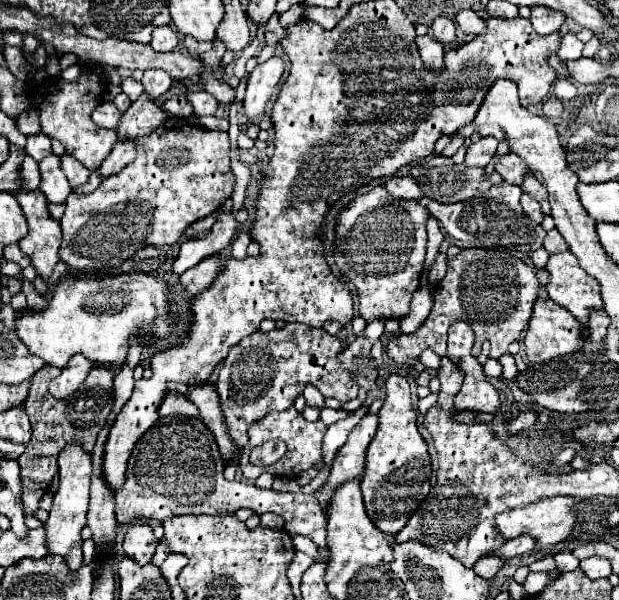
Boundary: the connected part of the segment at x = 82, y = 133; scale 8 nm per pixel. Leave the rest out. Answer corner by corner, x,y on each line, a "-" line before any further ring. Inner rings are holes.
93,71
81,73
81,79
77,83
65,83
63,79
59,79
51,91
35,91
35,105
41,113
41,131
53,139
59,139
65,147
65,153
81,161
89,171
99,169
117,143
117,131
101,129
91,121
91,111
103,99
103,87
105,83
101,75
-
43,93
47,95
43,97

